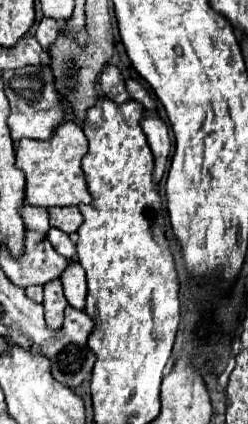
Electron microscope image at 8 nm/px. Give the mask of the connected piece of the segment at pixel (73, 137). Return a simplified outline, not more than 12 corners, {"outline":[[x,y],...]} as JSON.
{"outline":[[73,121],[21,139],[17,167],[35,207],[91,203]]}

